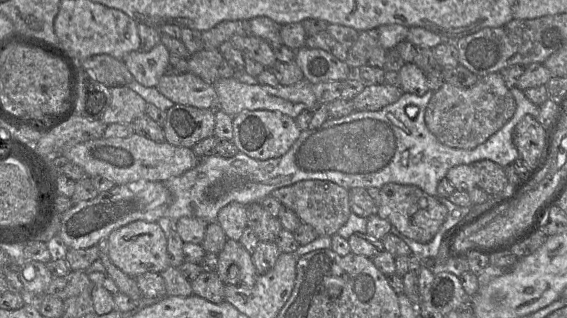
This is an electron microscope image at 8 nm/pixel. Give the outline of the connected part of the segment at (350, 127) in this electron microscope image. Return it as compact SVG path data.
M513 87L510 91L517 105L513 117L487 141L473 149L451 148L430 132L425 123L425 111L435 92L428 90L423 96L403 93L395 103L379 111L354 111L342 118L329 118L318 128L302 131L289 151L278 158L258 160L240 151L231 158L200 158L194 168L163 182L171 194L171 204L161 221L168 226L181 217L195 217L209 224L215 222L219 211L230 203L260 203L272 191L303 180L331 181L347 190L356 187L380 189L388 183L414 185L435 196L447 208L447 217L428 243L407 238L393 226L390 233L404 241L417 258L435 259L446 231L470 212L470 208L458 206L439 195L439 182L446 177L449 169L461 164L491 160L506 167L516 161L519 152L513 143L513 130L525 115L536 118L539 114L539 106L532 103L522 90Z

